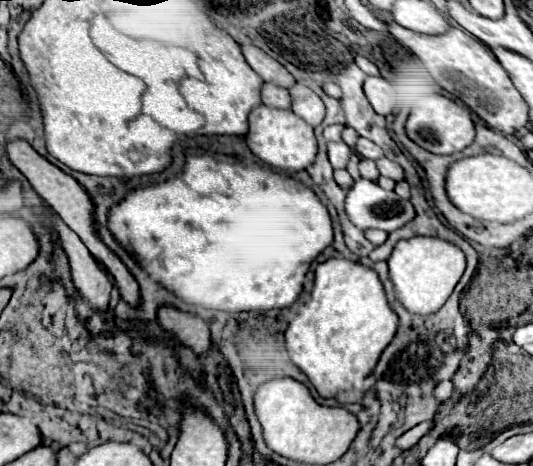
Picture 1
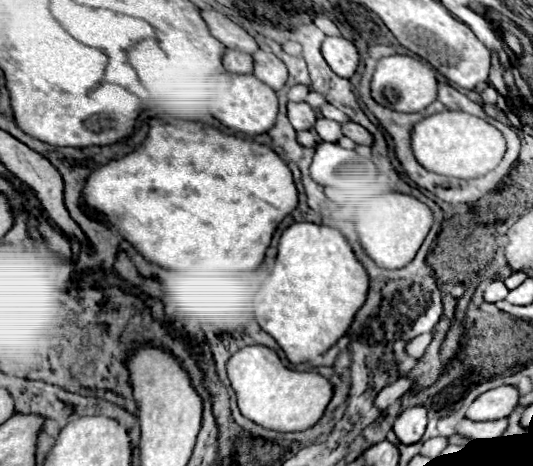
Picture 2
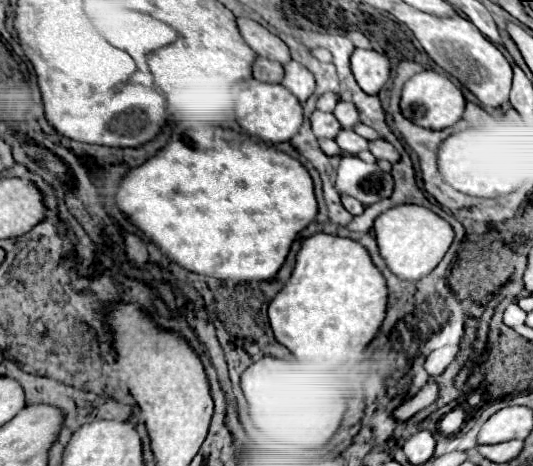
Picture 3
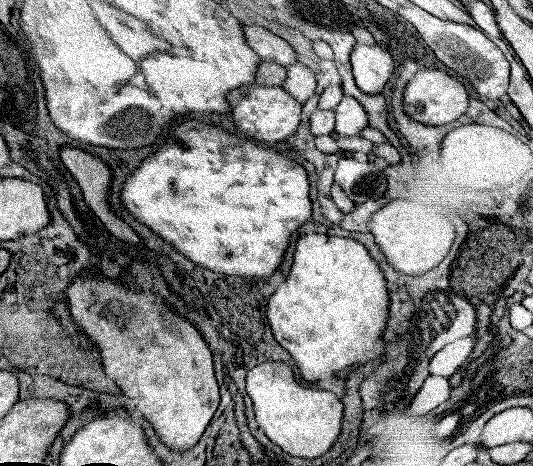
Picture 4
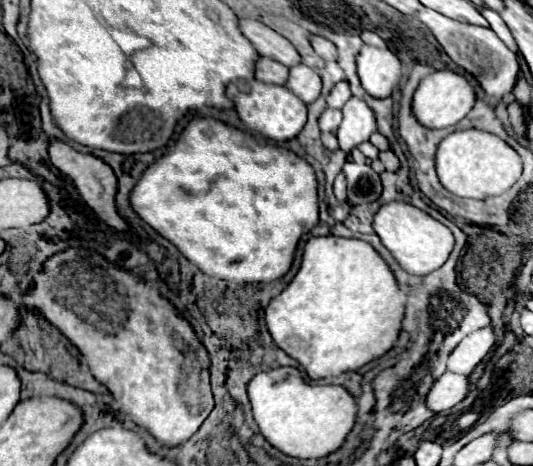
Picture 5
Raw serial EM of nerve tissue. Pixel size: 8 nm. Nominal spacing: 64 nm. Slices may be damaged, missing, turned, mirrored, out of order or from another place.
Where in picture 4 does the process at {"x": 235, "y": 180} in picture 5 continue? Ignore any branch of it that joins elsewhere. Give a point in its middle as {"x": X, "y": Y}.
{"x": 225, "y": 203}

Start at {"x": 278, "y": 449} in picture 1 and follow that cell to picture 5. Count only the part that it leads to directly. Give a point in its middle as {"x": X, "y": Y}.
{"x": 308, "y": 421}

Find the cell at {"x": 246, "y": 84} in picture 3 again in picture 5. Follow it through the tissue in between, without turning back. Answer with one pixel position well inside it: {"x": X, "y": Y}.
{"x": 273, "y": 111}

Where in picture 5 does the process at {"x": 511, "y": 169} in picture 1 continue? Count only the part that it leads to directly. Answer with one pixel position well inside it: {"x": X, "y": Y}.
{"x": 472, "y": 165}

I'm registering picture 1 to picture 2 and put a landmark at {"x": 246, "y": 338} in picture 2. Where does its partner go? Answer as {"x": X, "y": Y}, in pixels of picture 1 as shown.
{"x": 277, "y": 372}

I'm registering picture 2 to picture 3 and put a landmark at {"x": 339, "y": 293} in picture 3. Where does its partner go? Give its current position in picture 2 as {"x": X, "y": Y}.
{"x": 324, "y": 280}

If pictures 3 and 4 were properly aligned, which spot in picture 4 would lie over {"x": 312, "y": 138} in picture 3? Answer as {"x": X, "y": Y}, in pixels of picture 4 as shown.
{"x": 309, "y": 140}

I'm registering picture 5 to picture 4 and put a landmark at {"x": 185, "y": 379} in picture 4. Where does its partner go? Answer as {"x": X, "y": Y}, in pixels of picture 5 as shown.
{"x": 176, "y": 388}

